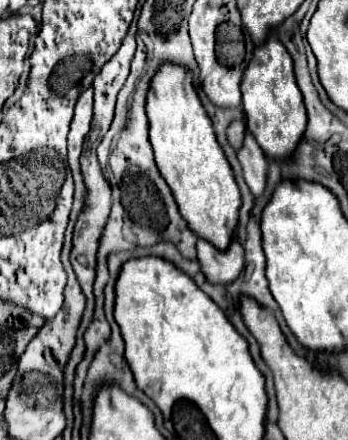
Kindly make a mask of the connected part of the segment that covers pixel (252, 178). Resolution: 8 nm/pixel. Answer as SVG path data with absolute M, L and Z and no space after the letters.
M246 131L246 139L242 149L238 151L238 159L242 163L244 169L244 179L246 185L250 187L252 195L258 199L262 197L264 189L266 189L266 173L268 173L268 161L264 157L264 151L260 149L260 145L254 141L254 137L250 135L250 131Z

